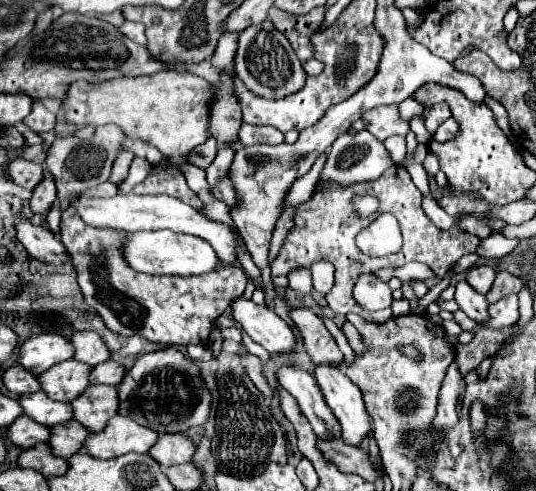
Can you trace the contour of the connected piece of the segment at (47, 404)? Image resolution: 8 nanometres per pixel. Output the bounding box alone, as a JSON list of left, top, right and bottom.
[19,390,73,426]

